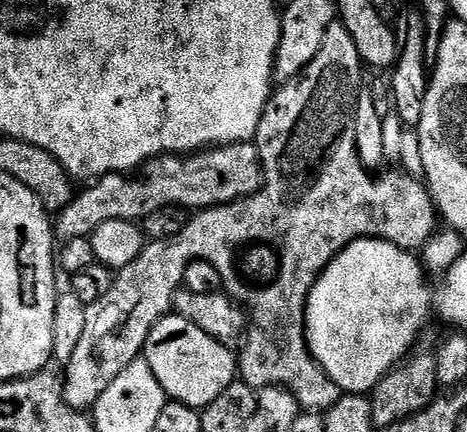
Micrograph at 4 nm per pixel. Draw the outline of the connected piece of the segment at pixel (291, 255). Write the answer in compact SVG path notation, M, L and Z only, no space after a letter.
M334 21L328 28L328 32L324 36L324 44L320 48L320 52L312 60L312 64L308 64L308 68L304 68L304 72L299 74L293 82L287 82L281 88L275 89L270 101L266 104L266 110L262 113L262 119L258 125L256 135L256 145L262 161L262 187L251 198L241 198L240 201L233 202L227 206L213 206L210 210L195 213L187 221L185 228L174 238L169 238L167 242L147 241L146 247L142 250L140 256L132 264L128 264L128 268L117 271L112 284L112 292L108 292L108 296L103 296L101 300L96 300L96 304L86 307L84 336L81 338L79 346L76 347L76 352L72 352L72 360L65 363L64 366L66 374L64 373L62 394L72 409L86 412L93 408L100 400L100 396L104 396L104 392L108 389L108 384L112 384L112 380L116 380L116 376L120 376L120 372L124 372L124 368L128 368L128 364L136 361L145 351L146 341L150 335L152 325L150 310L158 310L162 306L162 262L185 264L196 260L204 260L208 264L212 264L212 268L216 268L216 272L220 272L223 291L229 294L239 306L243 307L248 315L246 337L241 343L240 353L236 358L236 370L241 381L247 382L252 389L257 391L267 390L273 386L284 388L288 392L292 392L292 396L296 396L298 405L303 411L312 414L325 415L326 411L332 408L332 404L336 404L336 400L342 398L343 390L326 375L324 368L312 356L310 343L306 340L306 305L310 299L312 288L318 283L318 277L324 273L328 268L328 264L342 249L356 240L361 238L383 238L385 242L396 244L402 250L418 252L434 237L440 226L440 215L436 199L419 179L410 177L405 172L397 172L398 174L383 173L381 175L383 178L377 182L374 179L377 177L363 166L356 144L356 108L358 107L358 98L364 92L362 73L364 73L362 57L360 52L356 52L356 43L353 42L352 35L348 33L348 28L344 28L342 22Z

